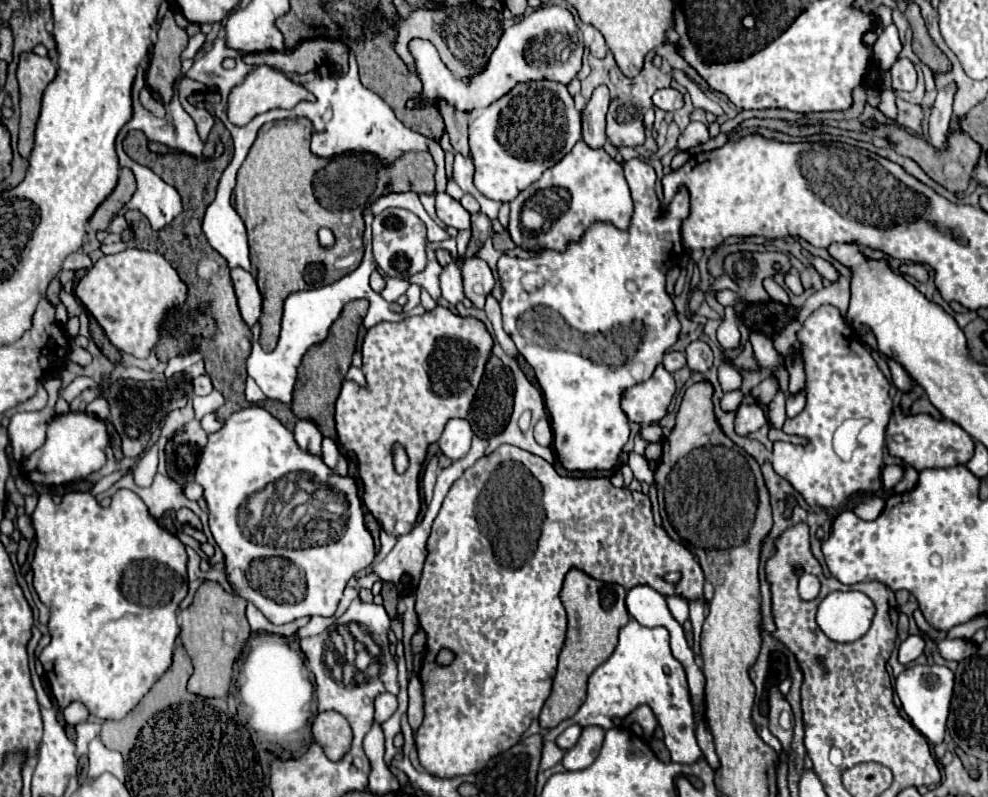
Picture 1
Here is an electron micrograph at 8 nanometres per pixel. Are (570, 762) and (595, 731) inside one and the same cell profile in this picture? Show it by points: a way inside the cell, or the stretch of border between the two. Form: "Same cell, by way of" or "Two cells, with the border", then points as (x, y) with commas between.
Same cell, by way of (575, 765)

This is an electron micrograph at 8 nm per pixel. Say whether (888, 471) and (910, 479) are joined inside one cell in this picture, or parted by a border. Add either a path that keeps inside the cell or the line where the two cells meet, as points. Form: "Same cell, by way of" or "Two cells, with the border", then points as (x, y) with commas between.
Two cells, with the border (891, 493), (893, 491), (893, 488), (903, 479), (904, 465)

